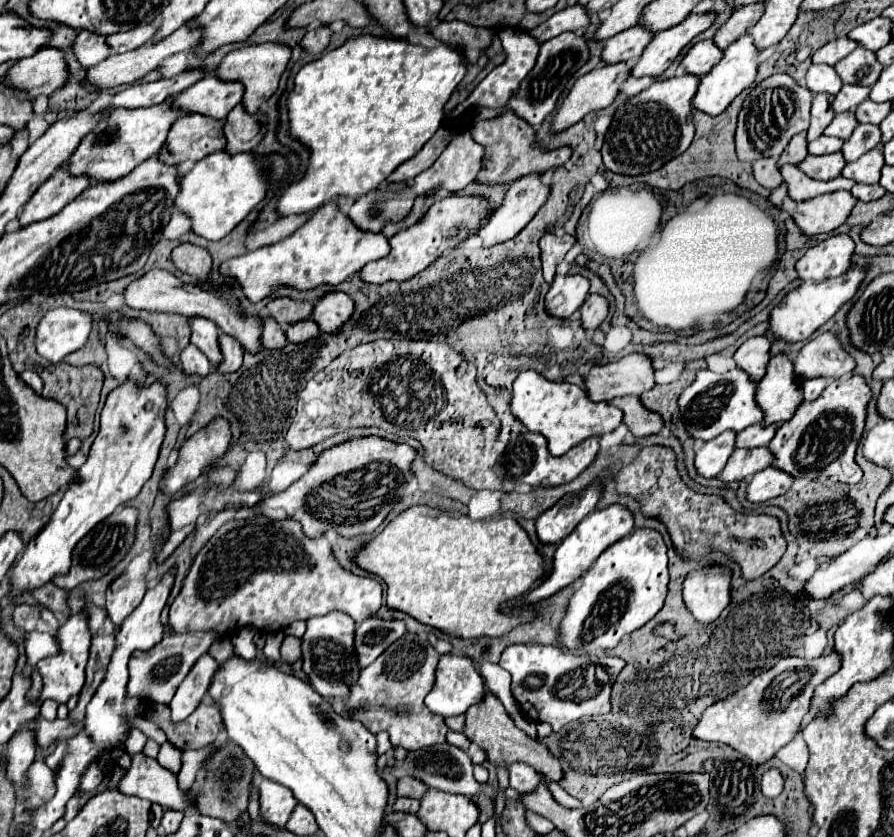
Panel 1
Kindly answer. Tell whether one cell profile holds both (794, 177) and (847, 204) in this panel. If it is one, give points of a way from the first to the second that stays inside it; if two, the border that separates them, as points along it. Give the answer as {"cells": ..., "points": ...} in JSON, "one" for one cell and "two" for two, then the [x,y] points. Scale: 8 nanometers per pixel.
{"cells":"two","points":[[783,183],[787,189],[788,196],[796,202],[817,198],[822,194],[829,194],[830,192],[850,191]]}

